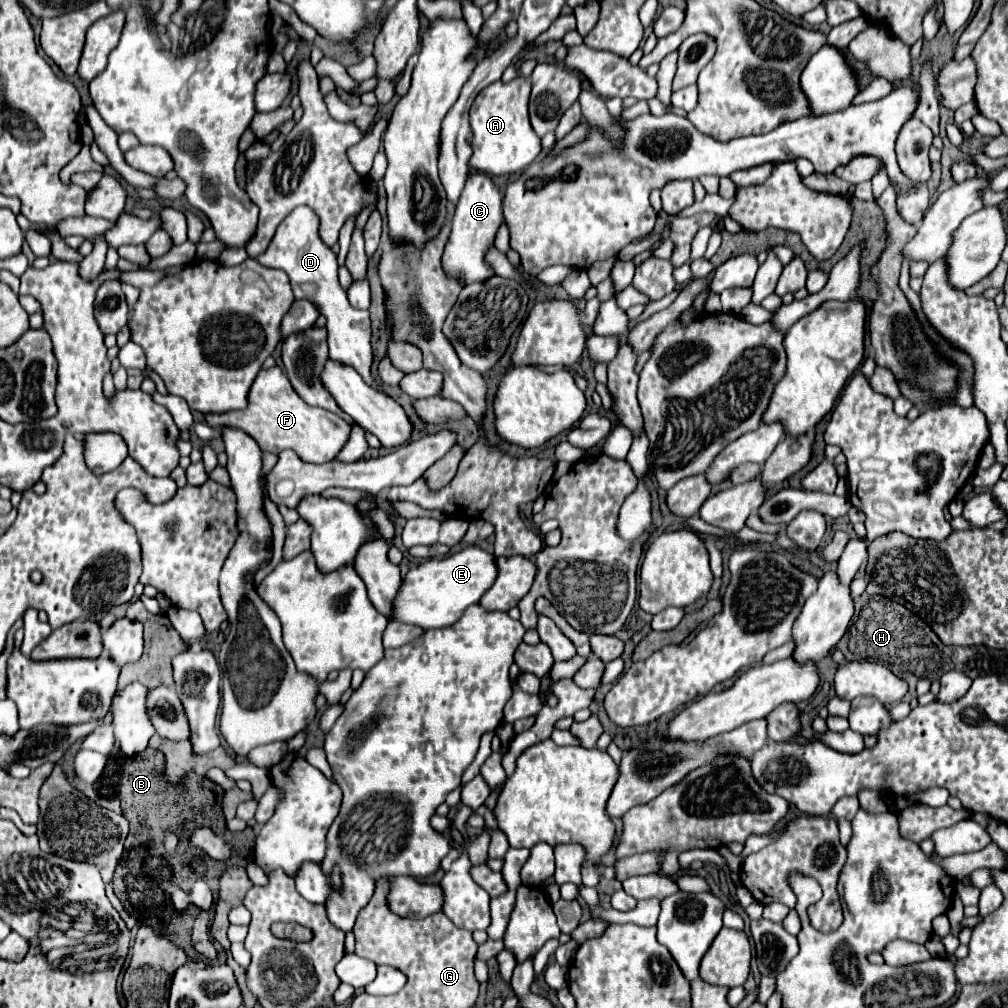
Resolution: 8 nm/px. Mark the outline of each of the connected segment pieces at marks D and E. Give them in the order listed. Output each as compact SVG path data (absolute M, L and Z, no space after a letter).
M308 206L294 208L278 226L272 242L266 252L258 256L260 264L270 268L280 268L290 276L292 292L296 300L312 302L322 316L326 316L328 330L328 346L330 358L342 364L348 364L358 370L358 374L374 386L374 378L370 374L372 366L372 348L370 348L370 318L368 310L356 310L350 306L346 292L338 284L338 264L336 254L320 240L318 236L318 216Z
M478 546L462 548L444 558L430 558L420 566L408 570L392 602L392 620L410 626L420 626L424 630L450 626L462 616L468 606L478 604L480 596L494 582L494 578L494 556Z

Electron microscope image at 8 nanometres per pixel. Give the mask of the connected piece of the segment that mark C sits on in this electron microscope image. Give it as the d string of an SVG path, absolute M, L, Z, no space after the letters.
M484 174L470 176L460 200L454 210L452 230L442 254L442 268L448 276L456 278L460 286L468 286L472 282L484 282L492 278L492 268L486 264L486 254L494 246L496 232L502 224L502 192L492 184L492 180Z

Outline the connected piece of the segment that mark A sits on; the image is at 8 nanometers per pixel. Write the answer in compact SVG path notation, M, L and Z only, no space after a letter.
M516 76L510 82L496 80L480 96L476 96L470 112L470 126L474 132L472 138L472 158L470 166L488 174L502 176L524 170L540 154L540 138L532 132L528 120L528 96L530 82L522 76Z

